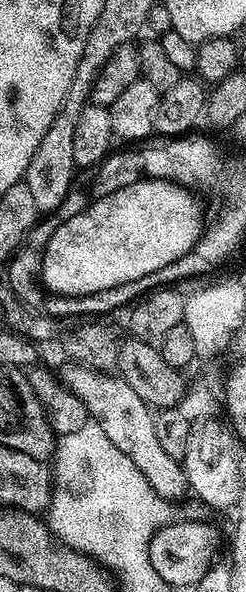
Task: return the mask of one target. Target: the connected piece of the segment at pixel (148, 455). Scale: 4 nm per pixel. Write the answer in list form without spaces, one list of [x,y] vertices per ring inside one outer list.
[[[74,365],[71,368],[69,387],[74,390],[76,397],[80,397],[80,401],[84,401],[91,416],[101,422],[108,441],[112,441],[112,445],[116,445],[116,449],[120,449],[120,453],[127,455],[136,469],[140,469],[151,489],[167,501],[175,501],[182,494],[187,494],[183,464],[168,457],[160,441],[156,441],[155,412],[133,391],[132,385],[125,383],[120,377],[91,371],[89,367]]]

